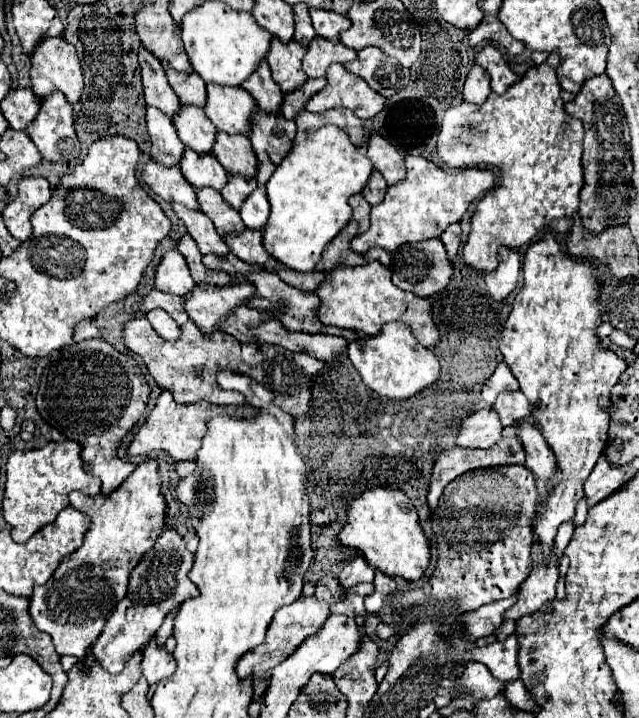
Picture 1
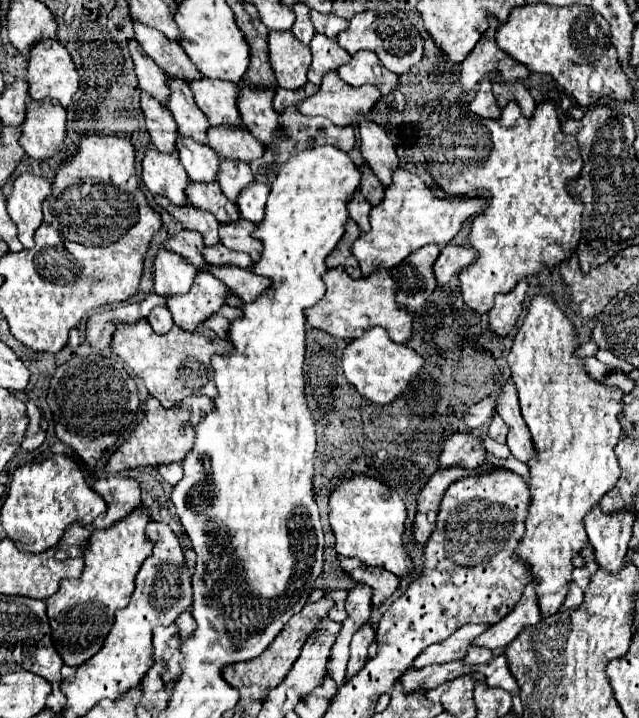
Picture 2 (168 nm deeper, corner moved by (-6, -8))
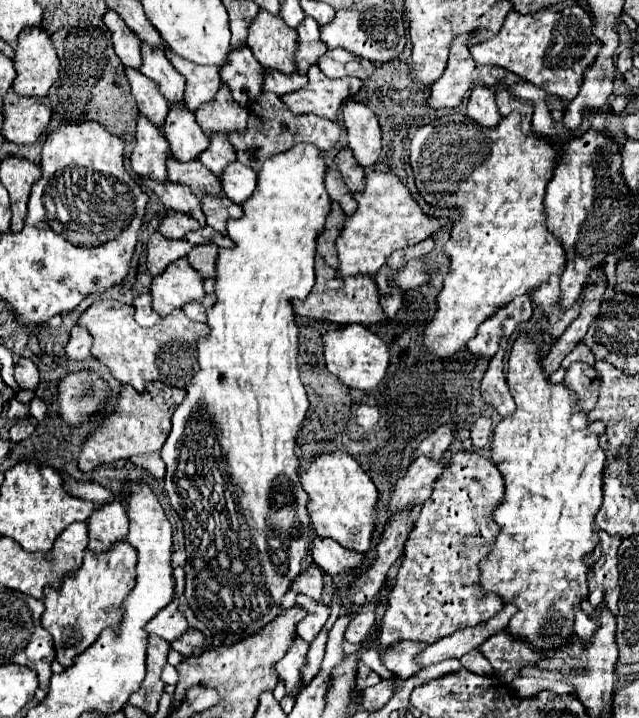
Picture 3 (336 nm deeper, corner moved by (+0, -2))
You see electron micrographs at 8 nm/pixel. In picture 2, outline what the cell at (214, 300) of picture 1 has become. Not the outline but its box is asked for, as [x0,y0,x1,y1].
[167,272,229,330]

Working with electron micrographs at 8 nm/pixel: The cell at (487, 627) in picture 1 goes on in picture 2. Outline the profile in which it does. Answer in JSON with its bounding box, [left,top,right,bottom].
[413,624,489,670]

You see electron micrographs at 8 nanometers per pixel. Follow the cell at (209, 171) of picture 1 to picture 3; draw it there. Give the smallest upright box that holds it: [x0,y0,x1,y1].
[163,106,209,162]

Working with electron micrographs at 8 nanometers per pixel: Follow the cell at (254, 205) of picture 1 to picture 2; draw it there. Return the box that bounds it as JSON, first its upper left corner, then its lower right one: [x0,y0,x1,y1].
[239,182,269,222]

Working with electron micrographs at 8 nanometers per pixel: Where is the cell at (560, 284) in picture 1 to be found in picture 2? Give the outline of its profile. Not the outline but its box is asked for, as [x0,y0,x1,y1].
[507,296,623,616]

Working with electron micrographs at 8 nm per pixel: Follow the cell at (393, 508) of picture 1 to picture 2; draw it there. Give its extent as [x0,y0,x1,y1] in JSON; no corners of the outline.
[329,476,411,576]

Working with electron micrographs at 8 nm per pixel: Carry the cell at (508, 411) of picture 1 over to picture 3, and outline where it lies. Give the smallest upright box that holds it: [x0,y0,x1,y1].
[471,418,493,448]

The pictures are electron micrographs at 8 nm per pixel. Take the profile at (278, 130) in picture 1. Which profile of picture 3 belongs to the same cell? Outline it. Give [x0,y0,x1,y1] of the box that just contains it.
[221,46,263,108]

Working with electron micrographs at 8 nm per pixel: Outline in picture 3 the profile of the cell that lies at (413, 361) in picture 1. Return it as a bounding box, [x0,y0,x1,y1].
[323,324,389,390]

